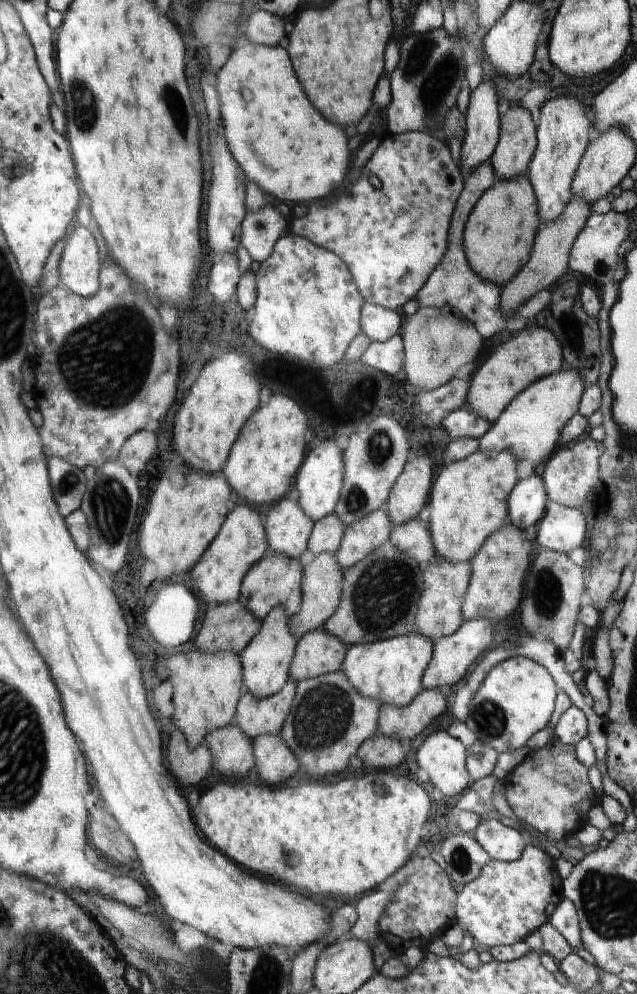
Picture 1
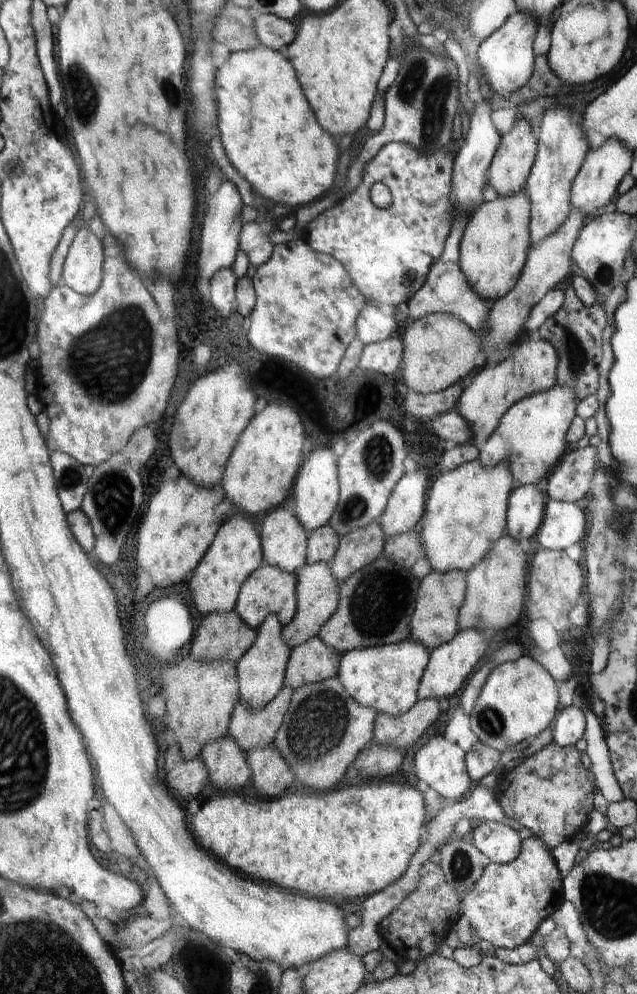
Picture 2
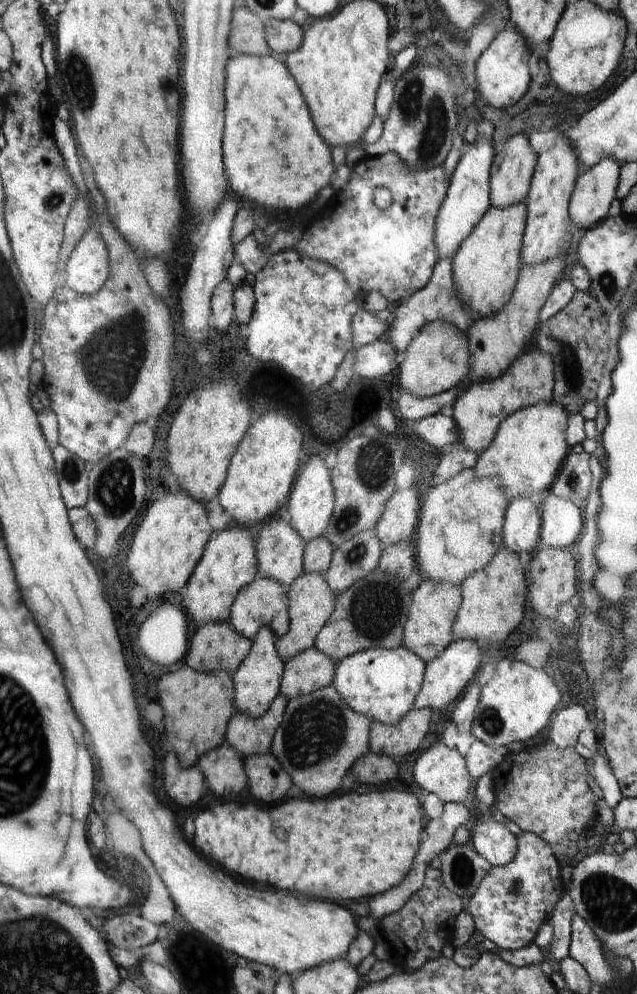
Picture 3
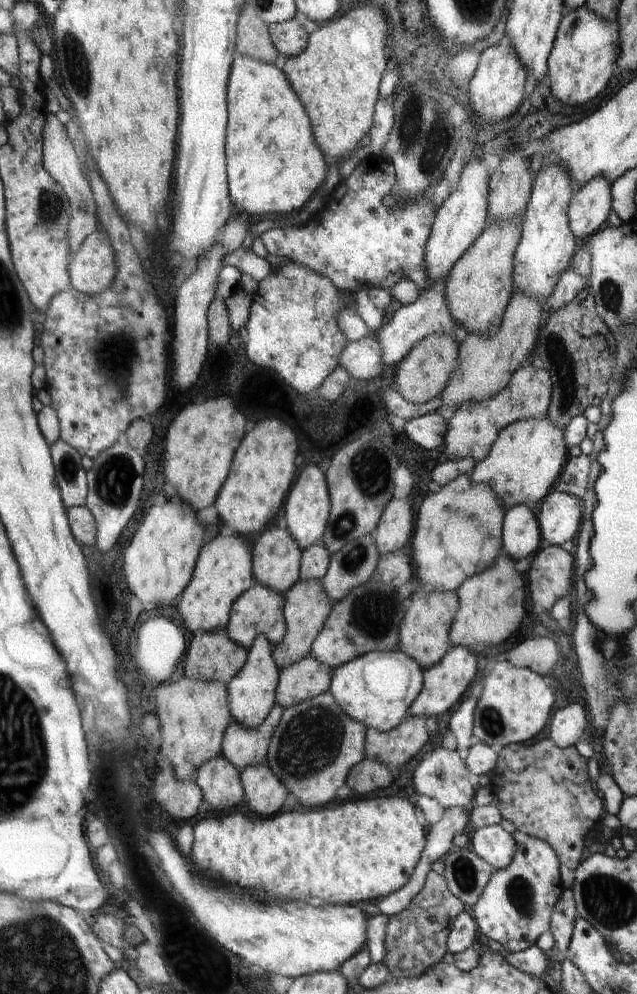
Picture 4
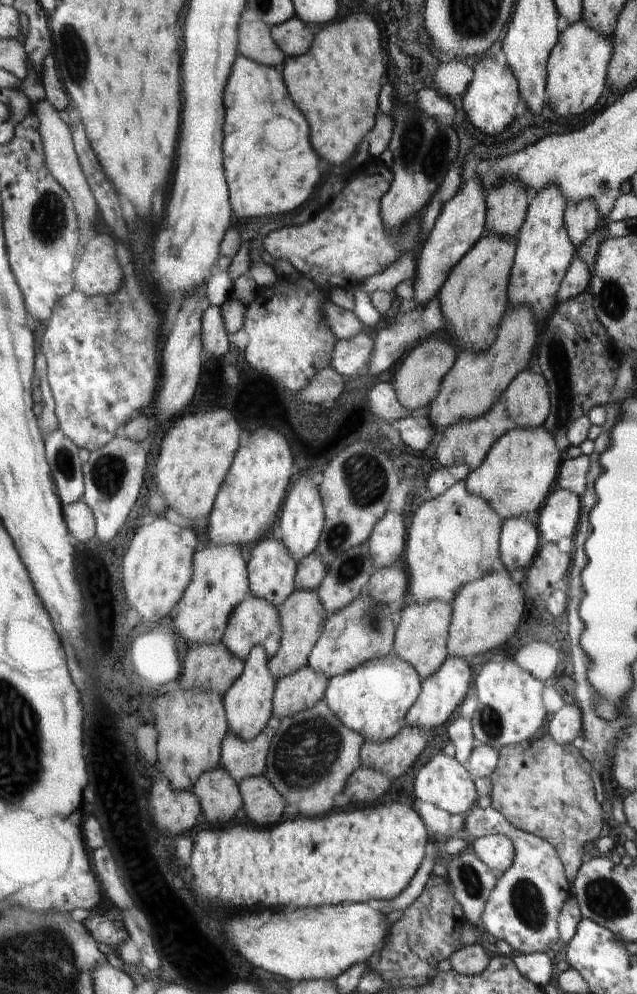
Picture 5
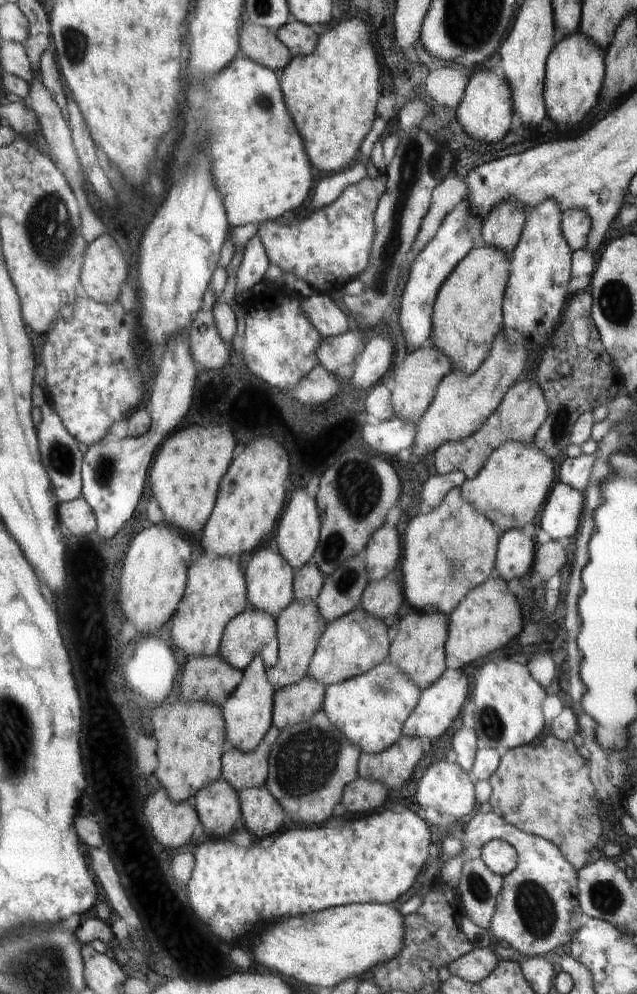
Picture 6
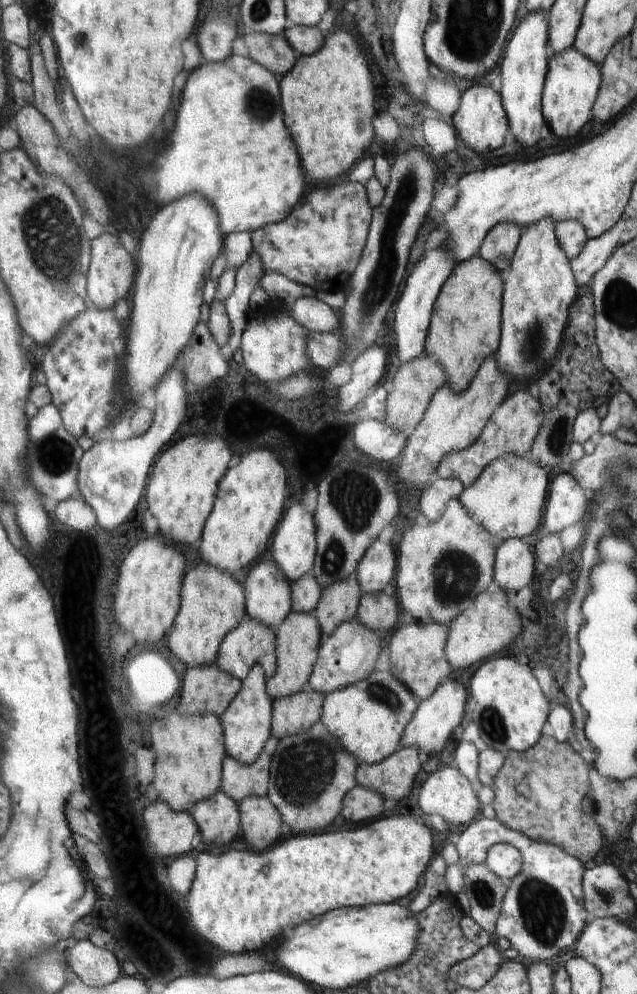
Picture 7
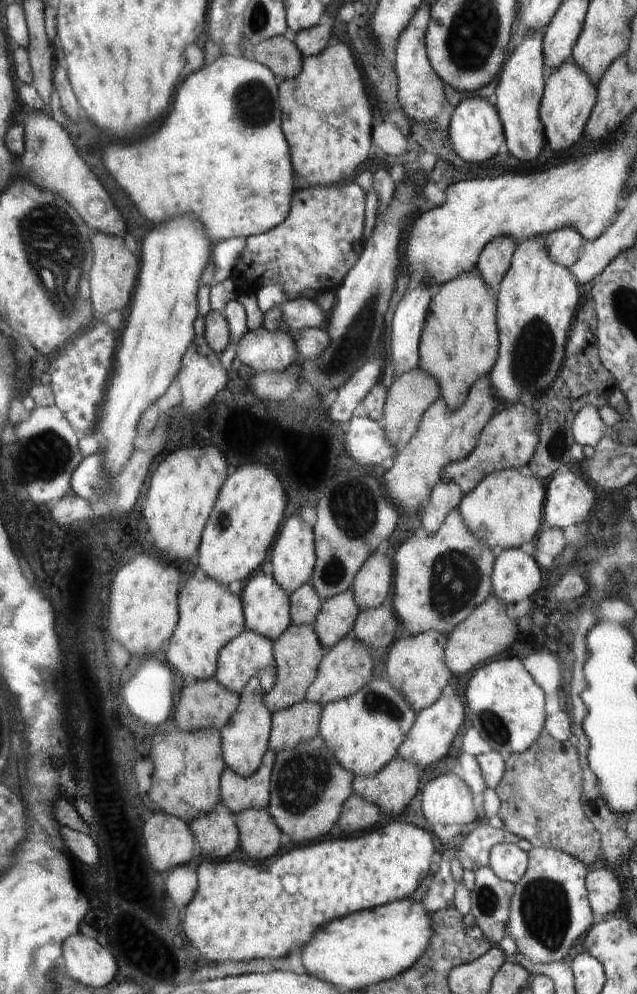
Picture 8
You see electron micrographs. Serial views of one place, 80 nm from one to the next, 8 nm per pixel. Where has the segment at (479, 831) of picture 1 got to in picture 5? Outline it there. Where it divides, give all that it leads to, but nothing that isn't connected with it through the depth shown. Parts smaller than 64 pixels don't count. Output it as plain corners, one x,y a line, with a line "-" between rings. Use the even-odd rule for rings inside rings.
504,835
477,837
472,844
477,857
498,874
507,871
515,860
512,841

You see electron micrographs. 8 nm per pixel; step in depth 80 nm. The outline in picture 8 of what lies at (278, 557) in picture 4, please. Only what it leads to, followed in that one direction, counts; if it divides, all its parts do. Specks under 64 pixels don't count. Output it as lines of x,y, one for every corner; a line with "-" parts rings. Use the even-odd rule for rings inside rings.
259,572
248,579
241,592
246,628
276,641
292,625
292,603
288,592
274,580

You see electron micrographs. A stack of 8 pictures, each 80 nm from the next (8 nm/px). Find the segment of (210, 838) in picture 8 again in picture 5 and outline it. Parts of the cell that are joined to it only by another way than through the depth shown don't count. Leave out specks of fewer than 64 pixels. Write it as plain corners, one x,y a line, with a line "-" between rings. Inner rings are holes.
222,766
209,771
198,780
192,791
197,795
210,826
232,820
236,810
242,808
238,785

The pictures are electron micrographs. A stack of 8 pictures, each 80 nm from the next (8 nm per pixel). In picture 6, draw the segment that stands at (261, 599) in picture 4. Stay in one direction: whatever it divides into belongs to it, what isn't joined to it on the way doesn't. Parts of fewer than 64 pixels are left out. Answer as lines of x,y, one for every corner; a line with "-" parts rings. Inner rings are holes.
250,605
249,608
229,622
225,631
226,642
221,642
222,650
219,652
222,654
219,655
238,670
244,672
250,661
258,655
263,658
268,670
276,664
277,657
280,655
280,642
277,638
277,621
269,614
256,611

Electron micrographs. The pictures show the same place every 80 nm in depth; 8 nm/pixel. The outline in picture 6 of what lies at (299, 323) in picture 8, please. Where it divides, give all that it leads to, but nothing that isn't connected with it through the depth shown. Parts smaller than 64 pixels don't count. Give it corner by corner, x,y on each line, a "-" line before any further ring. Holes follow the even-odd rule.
316,290
310,296
302,297
304,302
304,314
320,332
322,338
337,337
348,330
348,314
342,312
329,295
318,293

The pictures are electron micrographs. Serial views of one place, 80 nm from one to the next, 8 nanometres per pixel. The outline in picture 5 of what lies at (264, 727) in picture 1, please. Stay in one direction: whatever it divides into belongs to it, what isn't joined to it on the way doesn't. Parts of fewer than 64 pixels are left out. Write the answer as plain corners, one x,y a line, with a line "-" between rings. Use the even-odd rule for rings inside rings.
274,715
266,728
250,742
229,734
221,746
221,764
236,782
248,777
265,775
267,769
267,750
272,738
277,733
280,720

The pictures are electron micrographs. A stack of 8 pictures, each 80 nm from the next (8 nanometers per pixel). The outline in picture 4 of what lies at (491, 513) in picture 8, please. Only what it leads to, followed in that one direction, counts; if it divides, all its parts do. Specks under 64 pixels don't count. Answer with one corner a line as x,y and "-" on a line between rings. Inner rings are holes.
547,416
522,419
500,430
490,452
474,465
469,477
473,484
490,486
506,509
514,505
533,506
554,489
568,457
563,430

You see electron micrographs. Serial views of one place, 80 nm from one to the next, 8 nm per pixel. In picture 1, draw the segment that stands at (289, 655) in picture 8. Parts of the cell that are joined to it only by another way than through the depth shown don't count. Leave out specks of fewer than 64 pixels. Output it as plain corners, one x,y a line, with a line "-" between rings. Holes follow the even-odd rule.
318,554
310,564
303,567
304,578
302,580
302,604
298,614
294,614
289,620
290,630
293,631
296,639
300,639
304,634
312,630
323,629
325,623
329,621
335,613
341,600
341,591
343,588
343,568
340,568
335,554

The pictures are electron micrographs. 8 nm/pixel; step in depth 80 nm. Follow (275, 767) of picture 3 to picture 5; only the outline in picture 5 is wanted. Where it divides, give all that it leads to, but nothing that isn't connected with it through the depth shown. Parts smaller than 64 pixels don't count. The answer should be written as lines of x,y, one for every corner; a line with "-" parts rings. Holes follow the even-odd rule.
266,775
245,778
239,785
246,814
252,822
266,827
281,821
286,802

